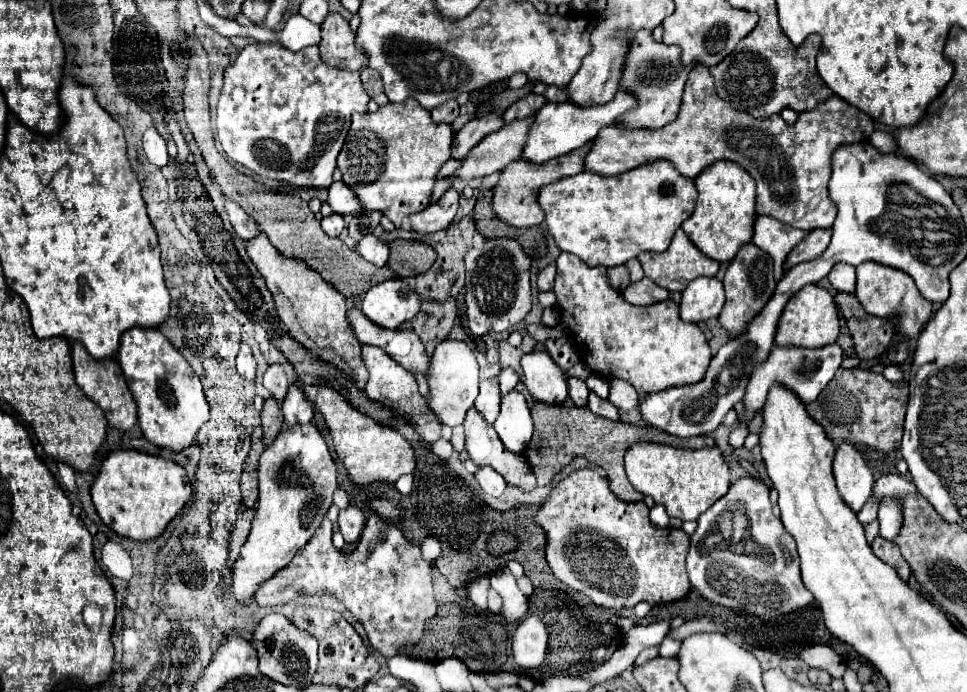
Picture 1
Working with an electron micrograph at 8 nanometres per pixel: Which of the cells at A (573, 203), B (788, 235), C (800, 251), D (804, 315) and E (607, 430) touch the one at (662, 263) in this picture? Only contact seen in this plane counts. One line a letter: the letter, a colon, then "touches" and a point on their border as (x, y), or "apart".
A: touches (659, 252)
B: apart
C: apart
D: apart
E: apart

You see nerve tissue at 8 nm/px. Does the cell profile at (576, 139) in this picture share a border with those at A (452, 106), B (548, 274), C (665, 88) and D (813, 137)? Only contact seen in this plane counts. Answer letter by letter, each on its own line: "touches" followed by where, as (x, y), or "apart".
A: apart
B: apart
C: touches (630, 109)
D: touches (602, 129)

